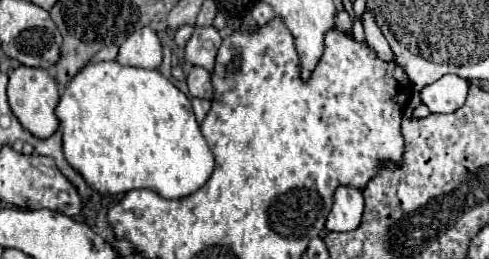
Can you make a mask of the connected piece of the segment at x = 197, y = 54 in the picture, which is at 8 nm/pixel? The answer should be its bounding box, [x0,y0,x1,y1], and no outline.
[186,27,222,71]

